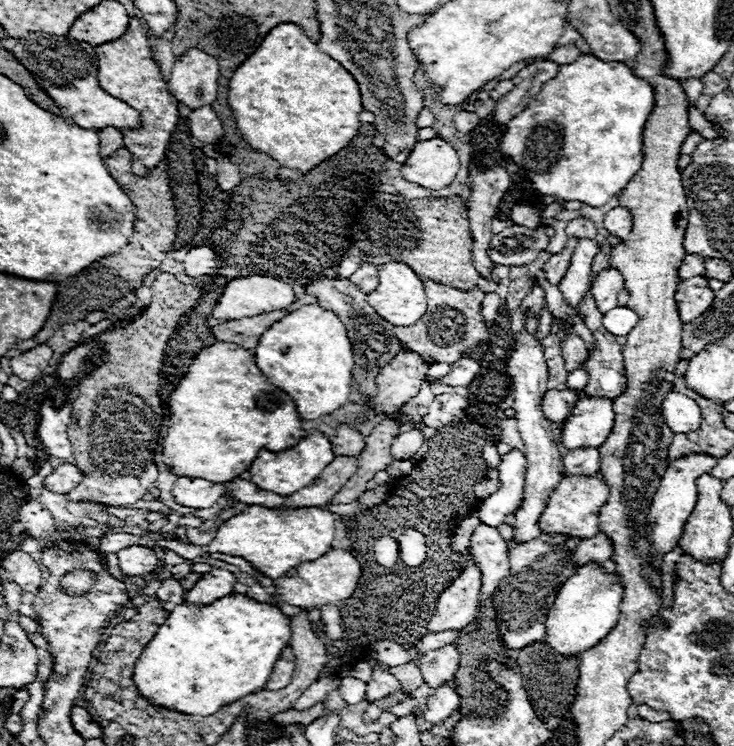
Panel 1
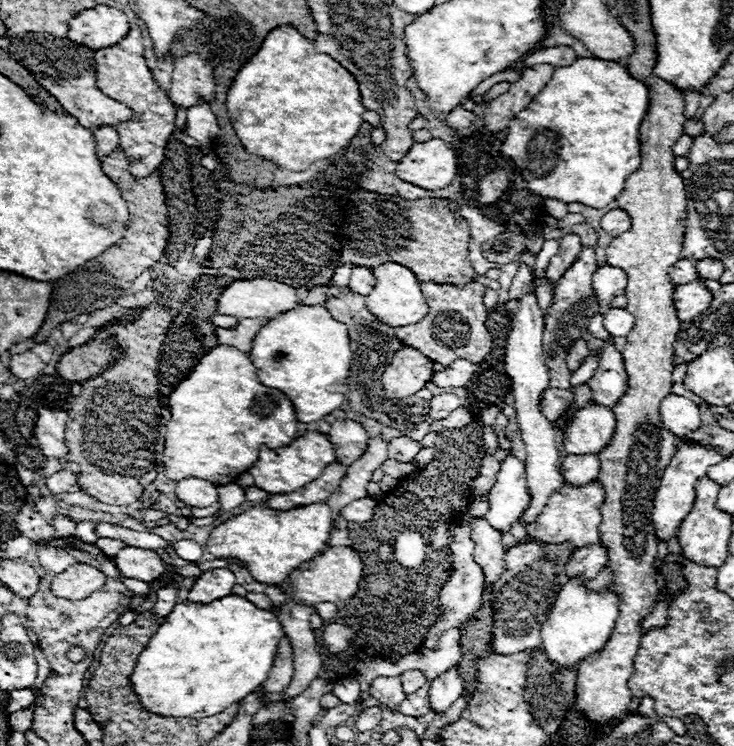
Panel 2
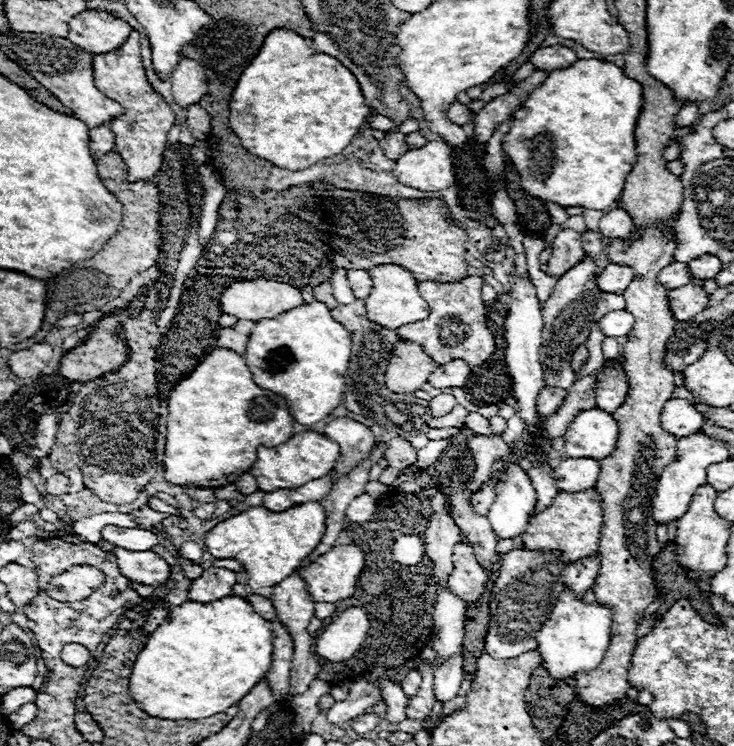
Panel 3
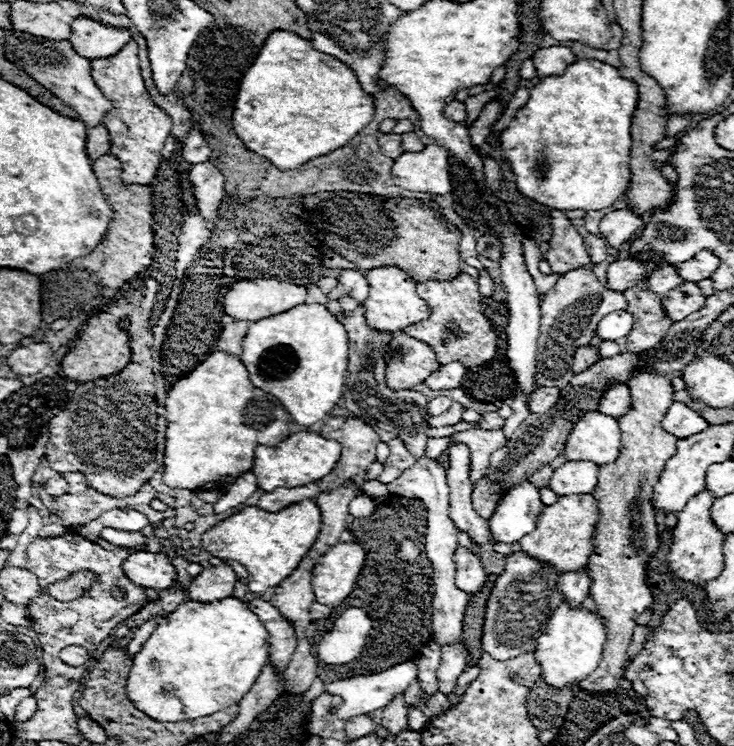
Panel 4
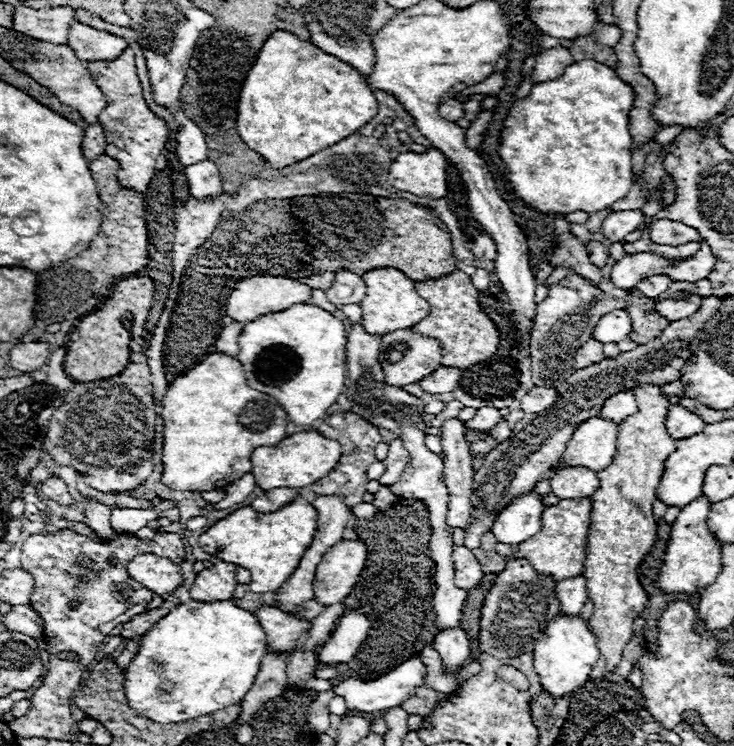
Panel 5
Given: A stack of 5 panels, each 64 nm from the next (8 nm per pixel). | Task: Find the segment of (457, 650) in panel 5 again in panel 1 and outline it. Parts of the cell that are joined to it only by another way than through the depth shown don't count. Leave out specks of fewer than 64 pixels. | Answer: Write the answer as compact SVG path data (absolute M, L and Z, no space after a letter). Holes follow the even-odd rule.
M444 684L442 688L430 690L428 704L424 710L424 716L428 722L438 724L450 716L452 710L456 710L460 704L460 696L456 690L456 684Z

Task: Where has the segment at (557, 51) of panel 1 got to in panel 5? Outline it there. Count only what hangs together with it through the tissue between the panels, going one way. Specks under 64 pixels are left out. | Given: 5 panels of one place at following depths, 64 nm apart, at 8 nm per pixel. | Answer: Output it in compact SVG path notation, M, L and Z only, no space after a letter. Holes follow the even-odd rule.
M550 48L550 50L544 50L542 54L536 56L536 66L532 70L532 80L534 82L544 82L544 80L552 80L552 78L558 78L562 76L564 68L570 66L574 62L572 54L568 48Z

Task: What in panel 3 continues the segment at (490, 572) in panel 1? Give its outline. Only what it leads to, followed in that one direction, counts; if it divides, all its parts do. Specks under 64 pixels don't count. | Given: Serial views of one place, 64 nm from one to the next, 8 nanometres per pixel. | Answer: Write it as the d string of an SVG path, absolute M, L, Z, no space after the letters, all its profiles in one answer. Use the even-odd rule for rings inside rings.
M460 468L450 476L452 480L452 496L450 496L450 516L462 530L462 534L470 540L476 560L490 570L492 562L500 560L500 554L496 552L498 536L490 528L490 522L486 516L478 516L470 506L472 492L466 488L466 484L460 480Z

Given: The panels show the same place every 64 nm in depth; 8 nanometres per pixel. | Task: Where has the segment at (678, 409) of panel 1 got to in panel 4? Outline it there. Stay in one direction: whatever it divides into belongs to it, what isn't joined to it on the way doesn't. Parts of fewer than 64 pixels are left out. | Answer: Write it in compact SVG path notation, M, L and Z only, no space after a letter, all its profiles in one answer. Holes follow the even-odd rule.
M672 402L670 408L666 410L662 426L666 428L666 432L674 434L676 438L682 438L682 436L692 436L694 432L706 430L708 422L700 414L690 410L686 404Z

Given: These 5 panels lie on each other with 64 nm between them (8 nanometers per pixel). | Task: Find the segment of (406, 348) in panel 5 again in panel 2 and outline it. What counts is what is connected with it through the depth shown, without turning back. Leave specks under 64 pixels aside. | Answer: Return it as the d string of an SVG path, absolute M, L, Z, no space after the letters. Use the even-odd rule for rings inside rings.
M402 346L382 374L382 386L386 396L404 398L412 396L430 382L434 362L416 348Z

